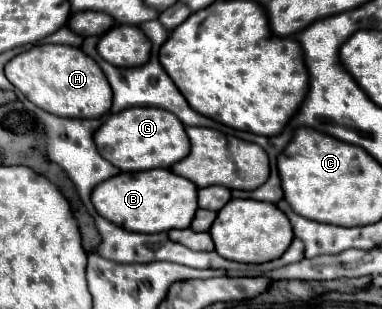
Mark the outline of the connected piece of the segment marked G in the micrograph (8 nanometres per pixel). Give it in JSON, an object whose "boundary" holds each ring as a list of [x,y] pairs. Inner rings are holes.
{"boundary":[[[129,107],[111,115],[95,131],[95,143],[101,157],[121,171],[147,171],[157,167],[169,169],[173,163],[189,155],[189,137],[185,127],[177,121],[177,117],[173,117],[173,113],[159,107]]]}

